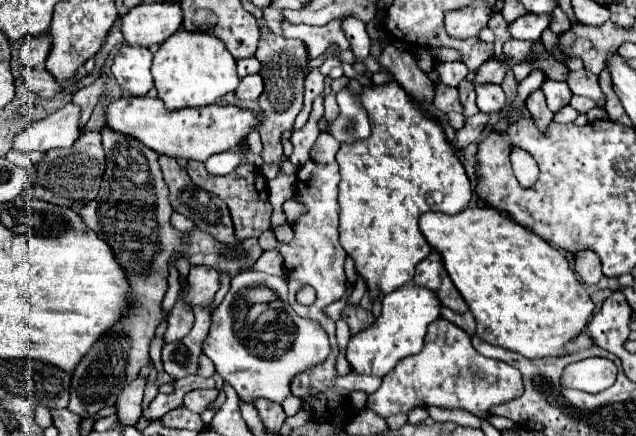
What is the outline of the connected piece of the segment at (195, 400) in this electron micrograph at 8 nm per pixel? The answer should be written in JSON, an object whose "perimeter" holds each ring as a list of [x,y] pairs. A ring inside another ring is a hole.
{"perimeter":[[[211,388],[211,390],[191,390],[185,394],[185,408],[189,408],[195,414],[201,414],[209,408],[211,402],[215,402],[219,390]]]}

